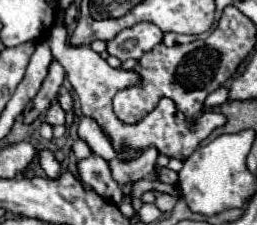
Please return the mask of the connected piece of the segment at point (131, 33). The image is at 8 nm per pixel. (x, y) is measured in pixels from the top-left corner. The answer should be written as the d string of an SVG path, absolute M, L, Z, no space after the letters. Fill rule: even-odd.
M138 23L120 31L114 39L108 41L108 53L118 57L120 61L126 59L140 59L152 47L162 43L162 31L154 23Z

